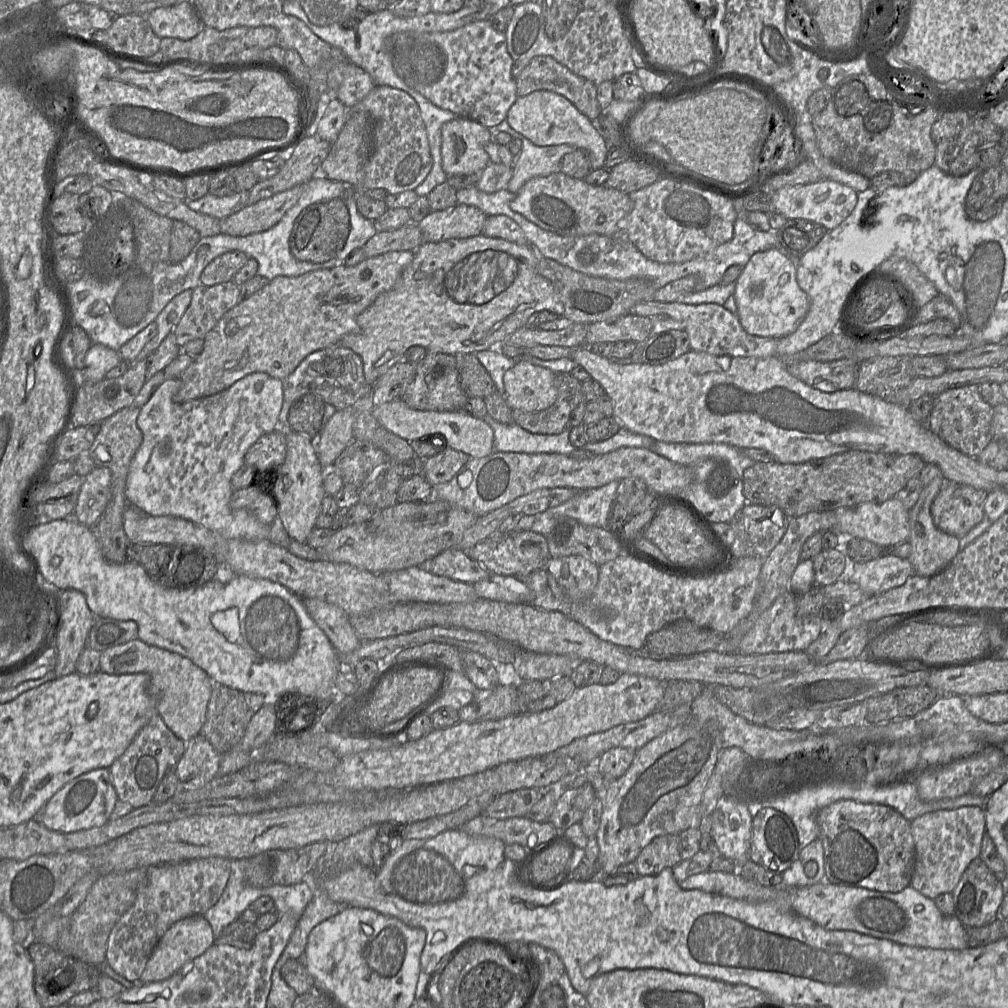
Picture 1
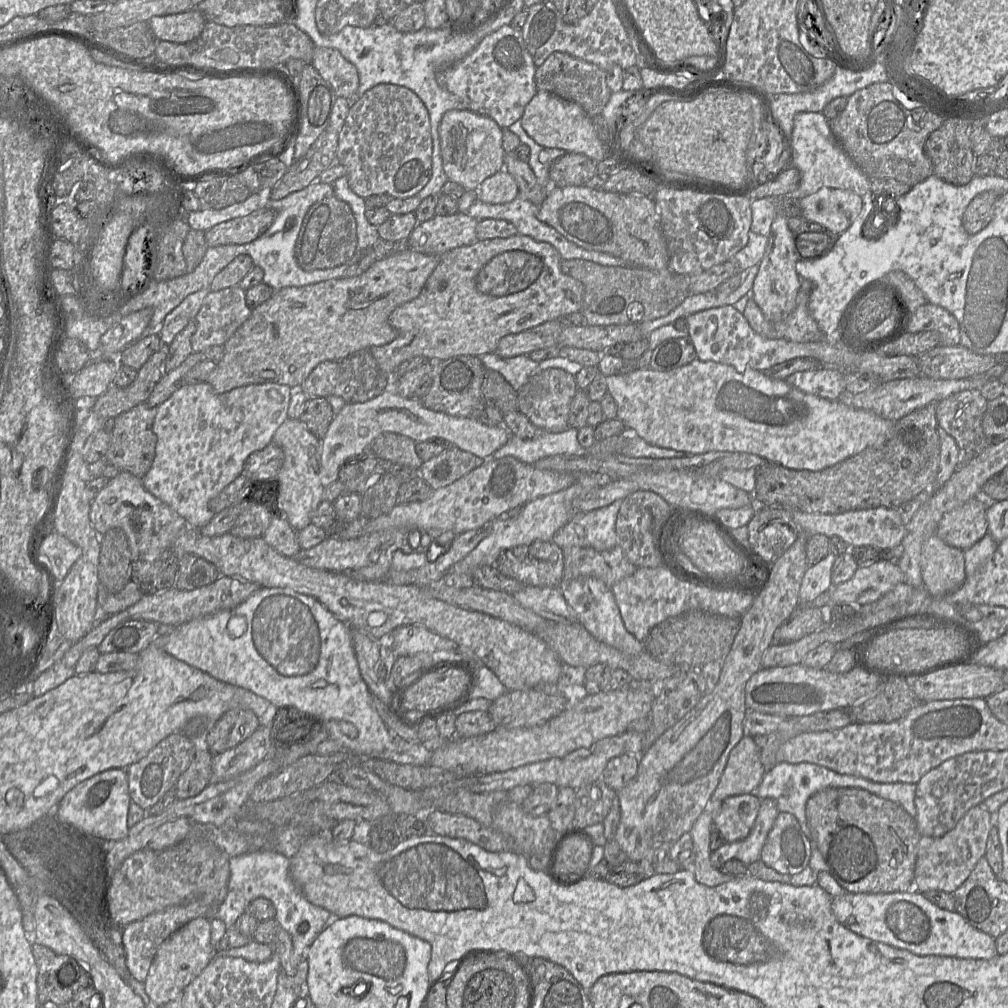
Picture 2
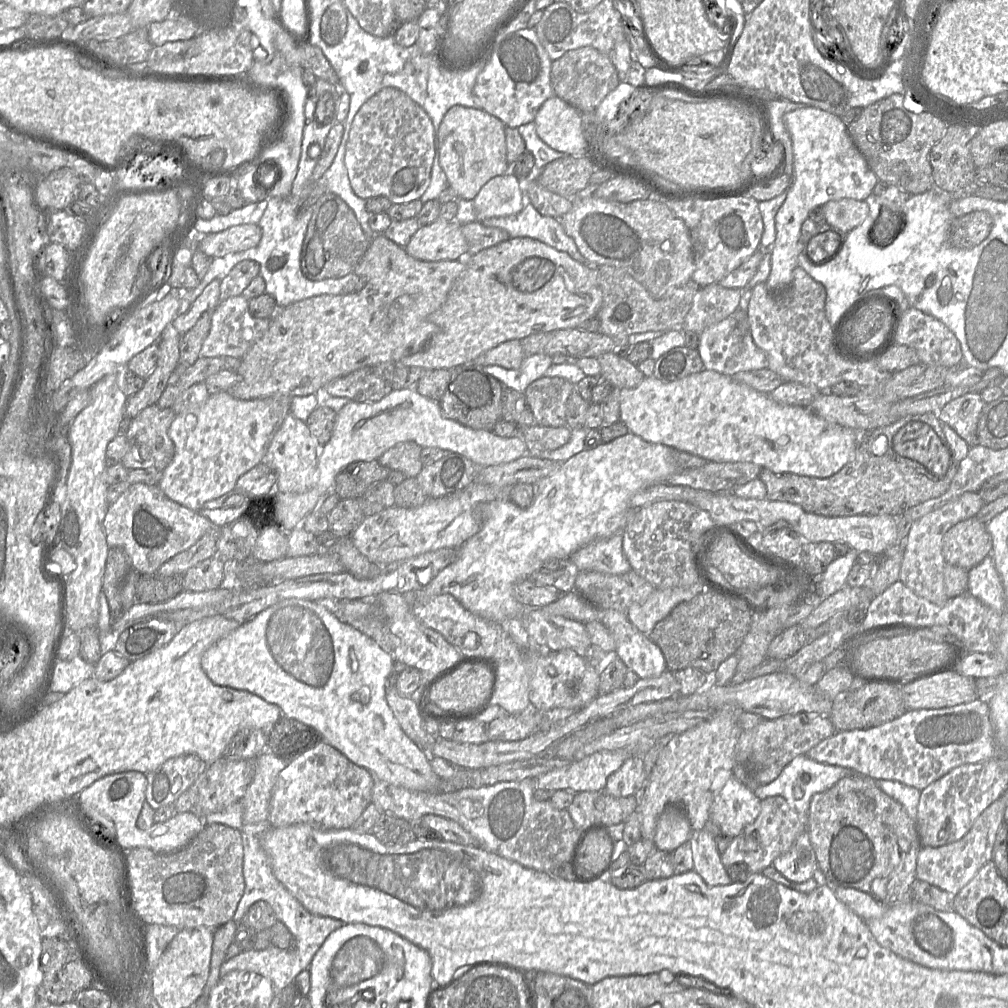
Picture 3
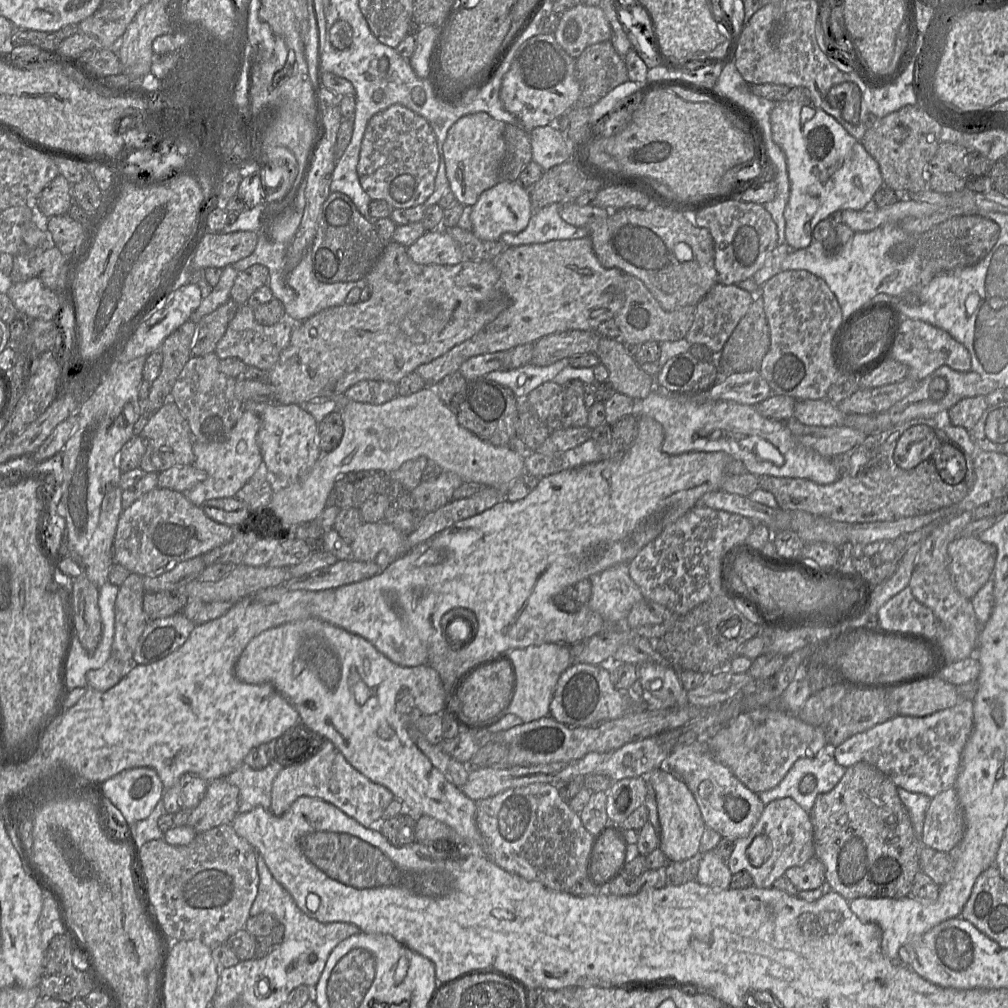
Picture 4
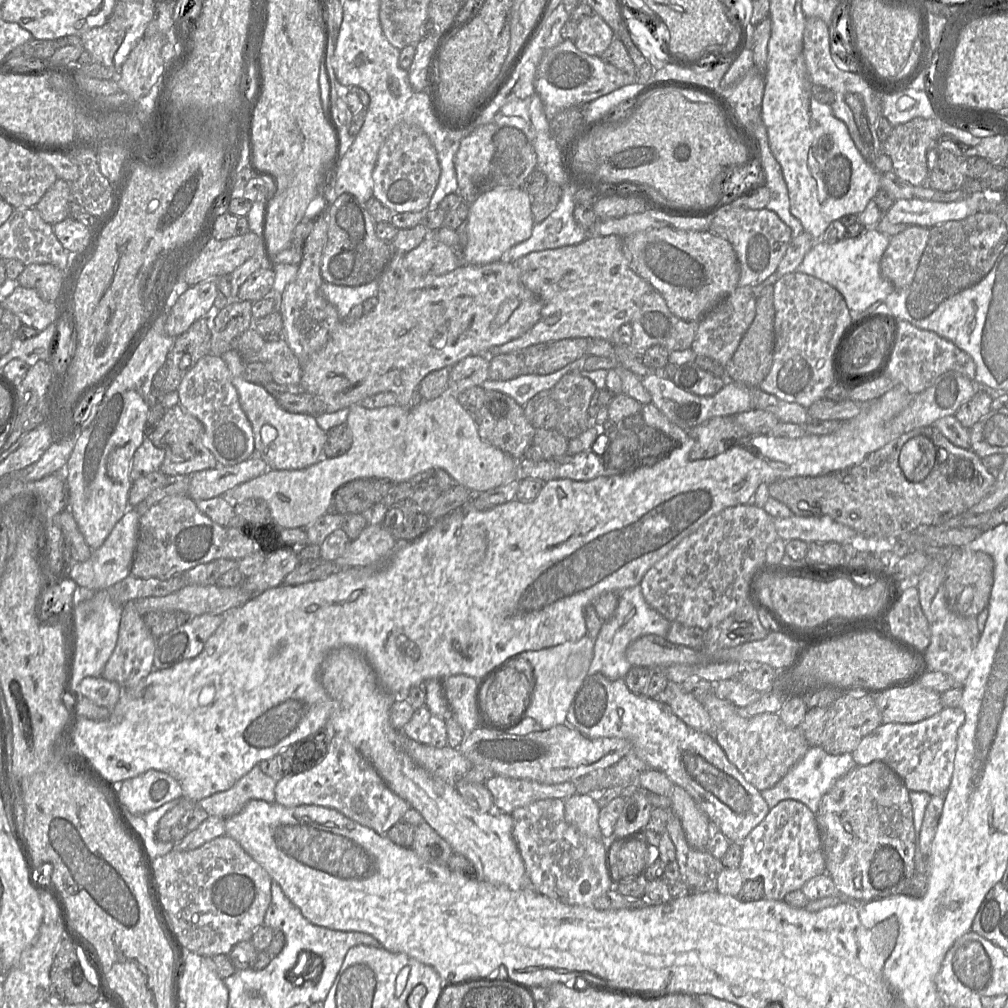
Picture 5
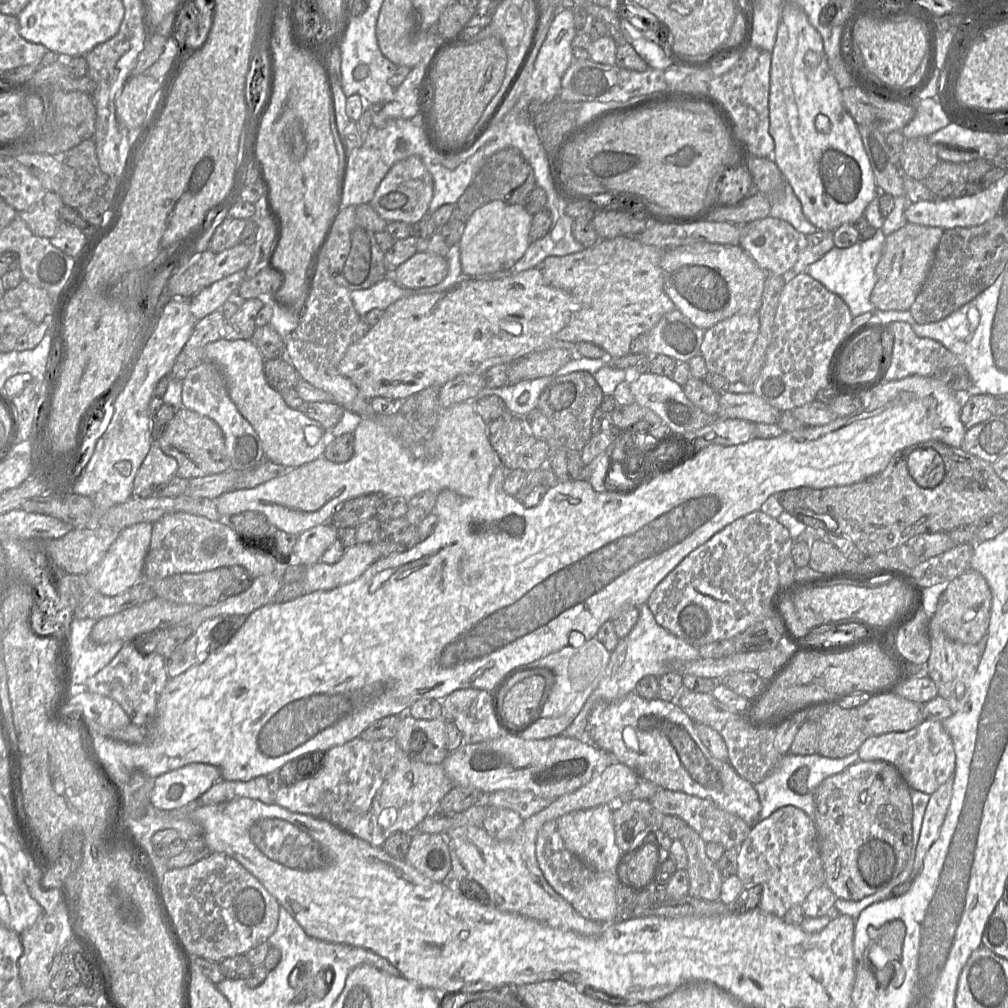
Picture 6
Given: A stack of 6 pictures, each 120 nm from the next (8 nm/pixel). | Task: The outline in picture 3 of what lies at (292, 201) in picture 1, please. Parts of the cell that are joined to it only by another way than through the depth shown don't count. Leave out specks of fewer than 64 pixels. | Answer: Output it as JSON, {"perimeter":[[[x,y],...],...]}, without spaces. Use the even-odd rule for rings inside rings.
{"perimeter":[[[241,224],[205,235],[199,243],[199,250],[212,258],[223,257],[253,248],[261,238],[262,230],[258,224]]]}

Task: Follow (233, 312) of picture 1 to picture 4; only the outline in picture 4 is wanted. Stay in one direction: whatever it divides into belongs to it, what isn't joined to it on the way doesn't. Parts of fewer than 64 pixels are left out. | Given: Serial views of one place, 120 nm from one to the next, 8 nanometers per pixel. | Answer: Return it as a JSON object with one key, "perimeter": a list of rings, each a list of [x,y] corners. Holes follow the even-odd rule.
{"perimeter":[[[390,241],[385,244],[382,255],[365,277],[366,284],[370,288],[370,298],[357,304],[342,304],[324,309],[312,317],[294,324],[289,345],[282,351],[278,361],[268,371],[269,384],[274,388],[278,403],[304,405],[307,402],[323,399],[341,400],[345,391],[352,385],[362,380],[382,380],[397,384],[405,375],[414,372],[422,364],[431,362],[448,352],[454,346],[473,337],[488,323],[493,321],[508,305],[508,298],[500,290],[500,274],[493,261],[472,261],[464,259],[455,265],[422,265],[413,262],[403,245]]]}

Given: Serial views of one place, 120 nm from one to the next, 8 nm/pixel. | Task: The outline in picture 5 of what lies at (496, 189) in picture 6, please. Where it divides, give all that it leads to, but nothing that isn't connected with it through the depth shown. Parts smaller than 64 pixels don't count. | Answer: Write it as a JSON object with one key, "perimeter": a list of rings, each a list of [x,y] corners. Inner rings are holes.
{"perimeter":[[[499,128],[494,136],[495,151],[488,173],[480,181],[479,195],[498,186],[519,188],[537,168],[533,146],[519,129]]]}

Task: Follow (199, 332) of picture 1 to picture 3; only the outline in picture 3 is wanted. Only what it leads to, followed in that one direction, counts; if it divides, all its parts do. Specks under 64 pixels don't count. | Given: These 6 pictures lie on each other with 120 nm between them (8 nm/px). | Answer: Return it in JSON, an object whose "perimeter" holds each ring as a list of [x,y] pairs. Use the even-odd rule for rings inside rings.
{"perimeter":[[[242,295],[220,301],[212,312],[211,326],[201,347],[202,357],[232,356],[242,359],[252,345],[268,330],[270,318],[255,318],[249,311],[249,303]]]}

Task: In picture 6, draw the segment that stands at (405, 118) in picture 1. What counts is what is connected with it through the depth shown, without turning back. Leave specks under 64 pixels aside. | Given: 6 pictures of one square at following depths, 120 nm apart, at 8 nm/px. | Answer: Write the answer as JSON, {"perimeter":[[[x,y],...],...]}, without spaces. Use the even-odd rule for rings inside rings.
{"perimeter":[[[411,155],[396,162],[377,187],[370,204],[386,221],[415,224],[427,213],[433,198],[434,182],[420,157]]]}

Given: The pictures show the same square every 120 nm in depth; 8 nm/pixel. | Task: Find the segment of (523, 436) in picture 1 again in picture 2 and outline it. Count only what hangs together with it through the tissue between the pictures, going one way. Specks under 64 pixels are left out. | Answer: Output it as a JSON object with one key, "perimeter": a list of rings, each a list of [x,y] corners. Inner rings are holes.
{"perimeter":[[[569,427],[561,433],[542,432],[532,439],[521,439],[510,433],[509,439],[496,450],[493,458],[512,456],[526,464],[555,455],[584,454],[585,449],[578,442],[578,430]]]}

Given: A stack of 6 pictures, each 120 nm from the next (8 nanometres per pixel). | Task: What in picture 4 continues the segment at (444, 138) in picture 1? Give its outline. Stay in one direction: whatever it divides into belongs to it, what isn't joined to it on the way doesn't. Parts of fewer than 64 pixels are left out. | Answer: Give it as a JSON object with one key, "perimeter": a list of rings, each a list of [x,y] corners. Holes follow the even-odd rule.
{"perimeter":[[[485,112],[466,114],[448,130],[443,145],[446,175],[458,203],[473,206],[480,194],[500,181],[500,167],[505,156],[506,124]]]}

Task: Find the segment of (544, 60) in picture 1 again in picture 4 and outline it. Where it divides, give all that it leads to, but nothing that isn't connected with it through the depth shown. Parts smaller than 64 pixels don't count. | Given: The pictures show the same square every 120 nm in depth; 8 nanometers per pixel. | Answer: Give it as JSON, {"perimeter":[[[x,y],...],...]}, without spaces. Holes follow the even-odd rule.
{"perimeter":[[[610,40],[588,46],[575,60],[580,96],[574,107],[592,107],[612,89],[629,80],[625,60],[616,52]]]}

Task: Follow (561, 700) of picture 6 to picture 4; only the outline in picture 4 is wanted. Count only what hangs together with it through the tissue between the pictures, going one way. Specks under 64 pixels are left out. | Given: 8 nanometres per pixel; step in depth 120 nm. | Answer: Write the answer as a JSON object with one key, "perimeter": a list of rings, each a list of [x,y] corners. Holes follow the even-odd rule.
{"perimeter":[[[542,643],[511,650],[502,657],[507,657],[510,660],[515,673],[515,685],[507,713],[518,716],[523,722],[531,722],[548,716],[557,681],[562,672],[574,662],[569,646]]]}

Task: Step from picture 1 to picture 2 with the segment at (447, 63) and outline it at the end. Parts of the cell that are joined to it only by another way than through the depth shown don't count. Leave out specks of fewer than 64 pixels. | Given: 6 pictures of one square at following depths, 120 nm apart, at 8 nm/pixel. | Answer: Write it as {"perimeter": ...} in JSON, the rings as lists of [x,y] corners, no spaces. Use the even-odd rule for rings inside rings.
{"perimeter":[[[504,25],[485,36],[478,46],[453,66],[444,70],[444,86],[458,97],[466,109],[493,119],[502,129],[520,120],[525,106],[536,95],[535,72],[537,67],[526,48],[521,29]]]}

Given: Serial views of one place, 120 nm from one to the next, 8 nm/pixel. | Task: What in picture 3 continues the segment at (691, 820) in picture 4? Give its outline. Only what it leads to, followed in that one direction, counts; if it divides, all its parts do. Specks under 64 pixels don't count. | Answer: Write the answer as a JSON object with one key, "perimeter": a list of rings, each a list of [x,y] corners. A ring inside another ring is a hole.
{"perimeter":[[[670,805],[658,818],[653,841],[657,850],[672,853],[688,842],[692,835],[693,830],[684,810]]]}

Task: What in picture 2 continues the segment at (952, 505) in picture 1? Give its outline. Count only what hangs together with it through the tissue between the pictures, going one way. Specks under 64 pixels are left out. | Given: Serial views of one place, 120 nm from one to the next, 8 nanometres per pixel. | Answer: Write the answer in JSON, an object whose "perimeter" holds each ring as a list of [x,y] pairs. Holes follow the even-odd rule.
{"perimeter":[[[977,496],[947,512],[939,522],[937,535],[949,546],[965,551],[988,533],[987,500]]]}

